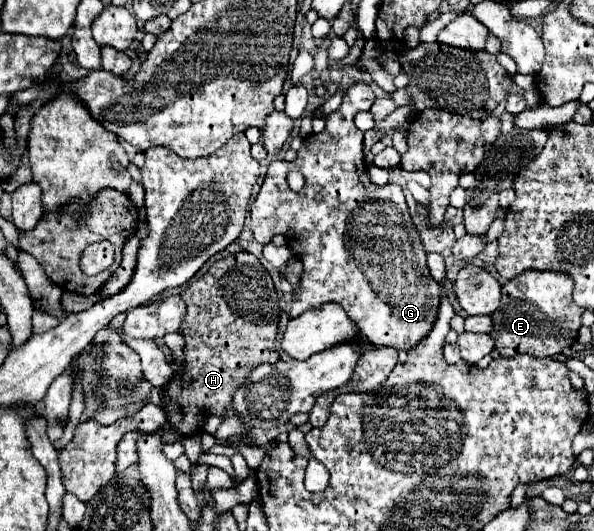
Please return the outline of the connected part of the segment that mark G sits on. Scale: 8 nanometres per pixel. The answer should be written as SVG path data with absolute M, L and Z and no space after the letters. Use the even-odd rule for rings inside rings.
M366 83L352 85L344 95L342 105L326 117L324 131L304 139L296 161L274 161L268 167L264 185L250 209L250 227L254 239L264 245L270 243L272 237L278 233L288 237L288 247L304 265L300 289L294 293L290 317L300 317L304 311L324 303L338 303L356 321L368 343L378 349L394 347L396 351L410 351L428 337L436 321L436 313L440 307L440 285L430 277L422 239L416 225L412 223L402 189L398 185L376 187L366 173L362 151L364 133L356 129L354 115L360 111L368 111L372 103L374 91ZM288 171L300 171L304 175L306 183L302 191L290 191L286 183Z

